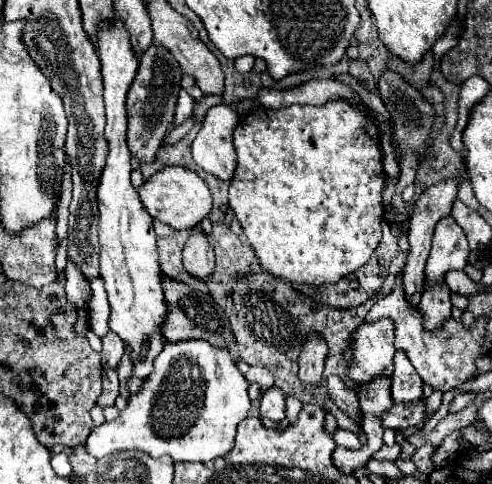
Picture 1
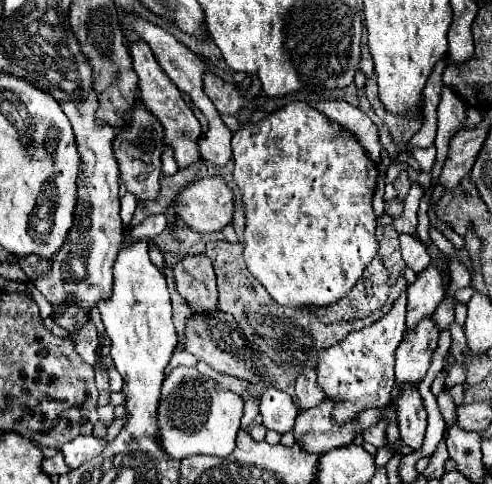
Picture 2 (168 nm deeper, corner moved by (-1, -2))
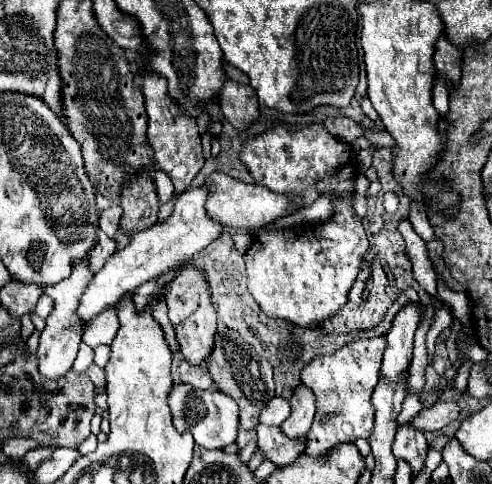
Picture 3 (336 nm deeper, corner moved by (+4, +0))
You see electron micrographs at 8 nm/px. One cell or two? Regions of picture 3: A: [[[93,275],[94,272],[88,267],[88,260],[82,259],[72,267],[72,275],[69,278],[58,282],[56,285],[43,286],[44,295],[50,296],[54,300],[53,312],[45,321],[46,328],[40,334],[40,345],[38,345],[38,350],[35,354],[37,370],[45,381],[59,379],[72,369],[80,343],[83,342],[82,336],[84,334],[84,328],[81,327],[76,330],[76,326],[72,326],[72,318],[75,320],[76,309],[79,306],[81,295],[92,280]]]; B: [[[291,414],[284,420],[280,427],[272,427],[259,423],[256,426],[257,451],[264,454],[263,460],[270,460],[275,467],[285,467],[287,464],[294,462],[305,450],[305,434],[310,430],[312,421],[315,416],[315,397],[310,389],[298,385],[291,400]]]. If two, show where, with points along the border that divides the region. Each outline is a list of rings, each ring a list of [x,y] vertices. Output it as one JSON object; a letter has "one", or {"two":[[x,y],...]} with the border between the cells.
{"A":"one","B":{"two":[[279,427],[290,439],[304,437]]}}

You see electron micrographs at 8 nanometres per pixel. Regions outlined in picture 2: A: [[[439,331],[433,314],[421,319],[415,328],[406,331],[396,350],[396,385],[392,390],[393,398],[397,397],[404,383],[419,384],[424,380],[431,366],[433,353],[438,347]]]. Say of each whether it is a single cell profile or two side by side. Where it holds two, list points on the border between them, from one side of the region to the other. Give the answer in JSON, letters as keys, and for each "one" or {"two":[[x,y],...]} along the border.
{"A":"one"}

